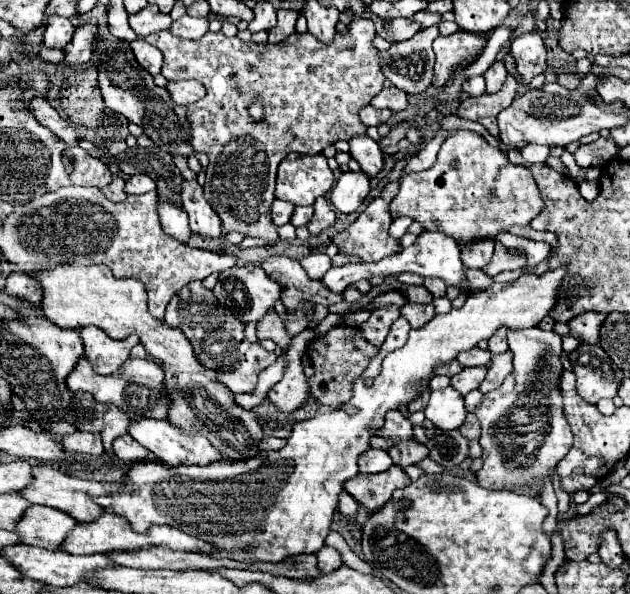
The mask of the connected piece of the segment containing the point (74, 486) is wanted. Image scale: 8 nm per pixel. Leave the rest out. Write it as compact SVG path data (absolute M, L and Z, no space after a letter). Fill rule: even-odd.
M35 465L33 467L33 481L21 489L19 493L29 499L29 503L33 505L45 505L45 507L53 507L59 511L65 511L67 515L71 515L75 521L93 521L101 511L105 511L103 507L99 507L93 497L97 495L107 495L113 493L121 487L121 483L101 483L101 481L87 481L87 479L79 479L73 475L63 473L61 469L53 467L53 465Z

